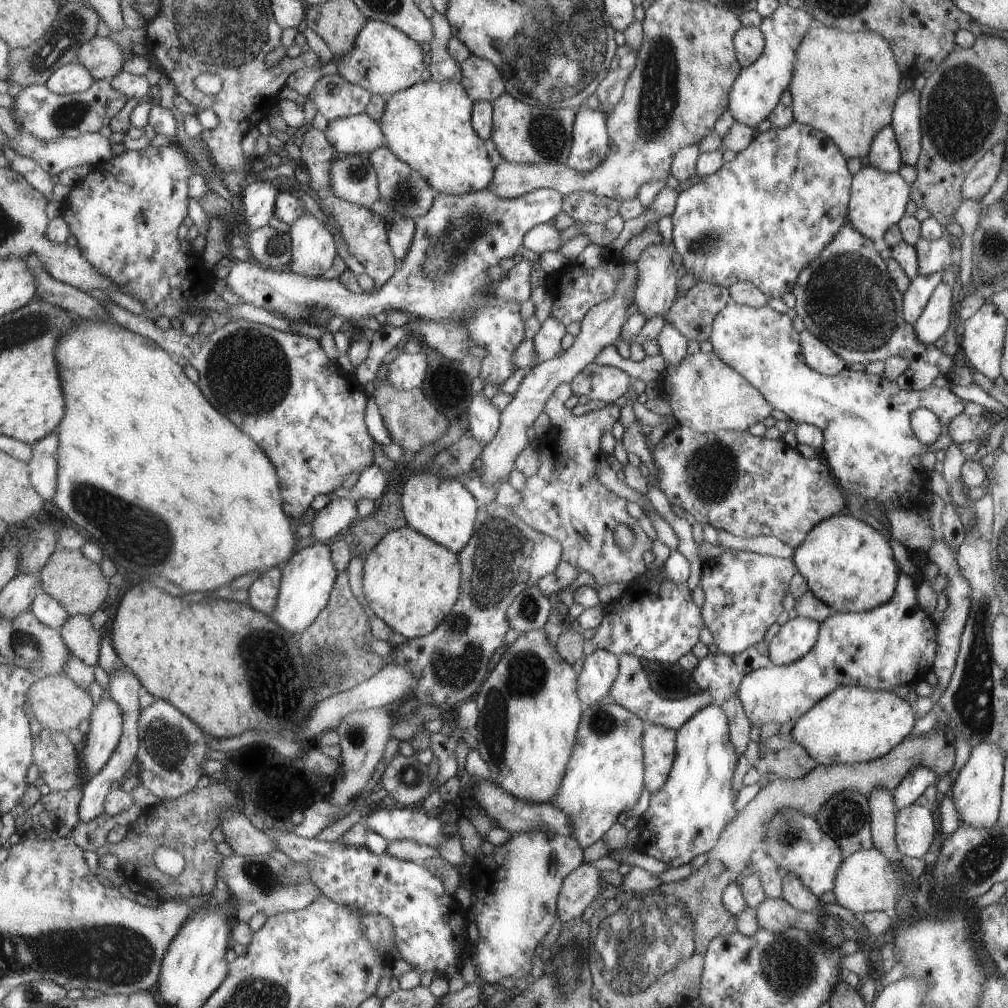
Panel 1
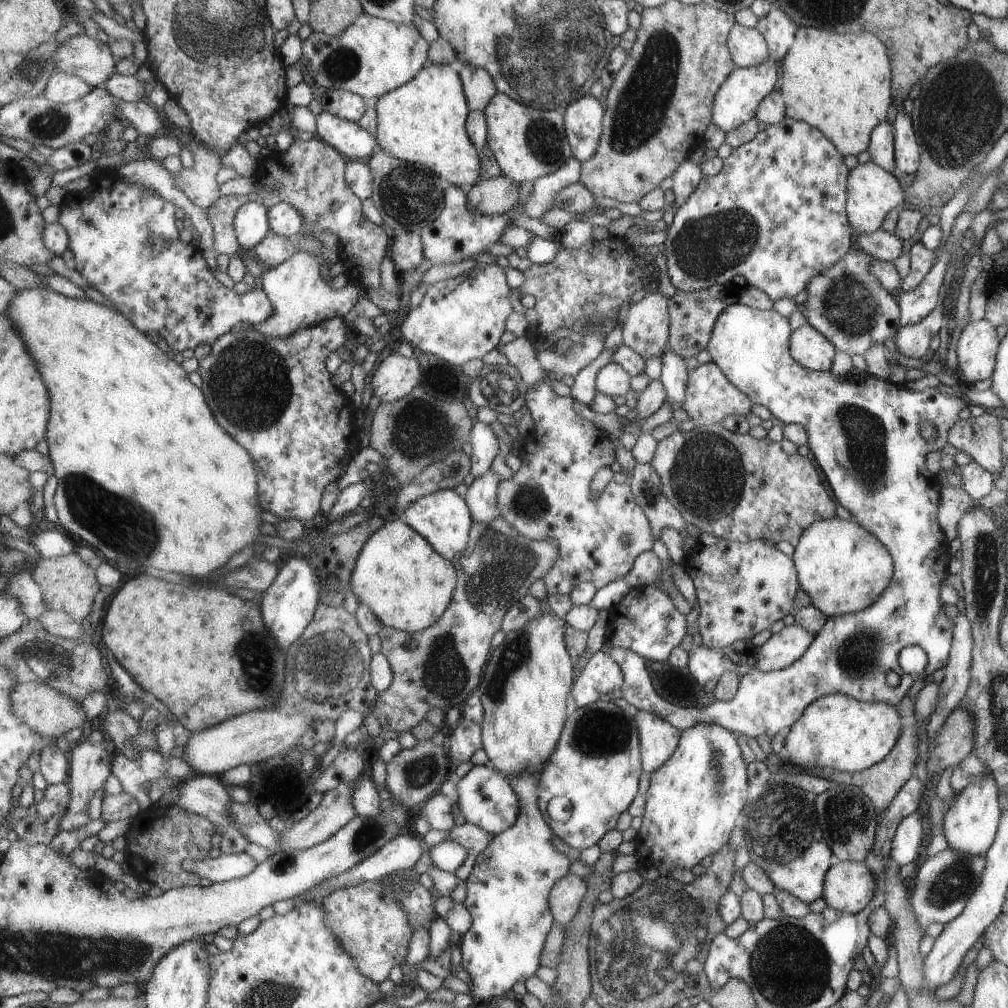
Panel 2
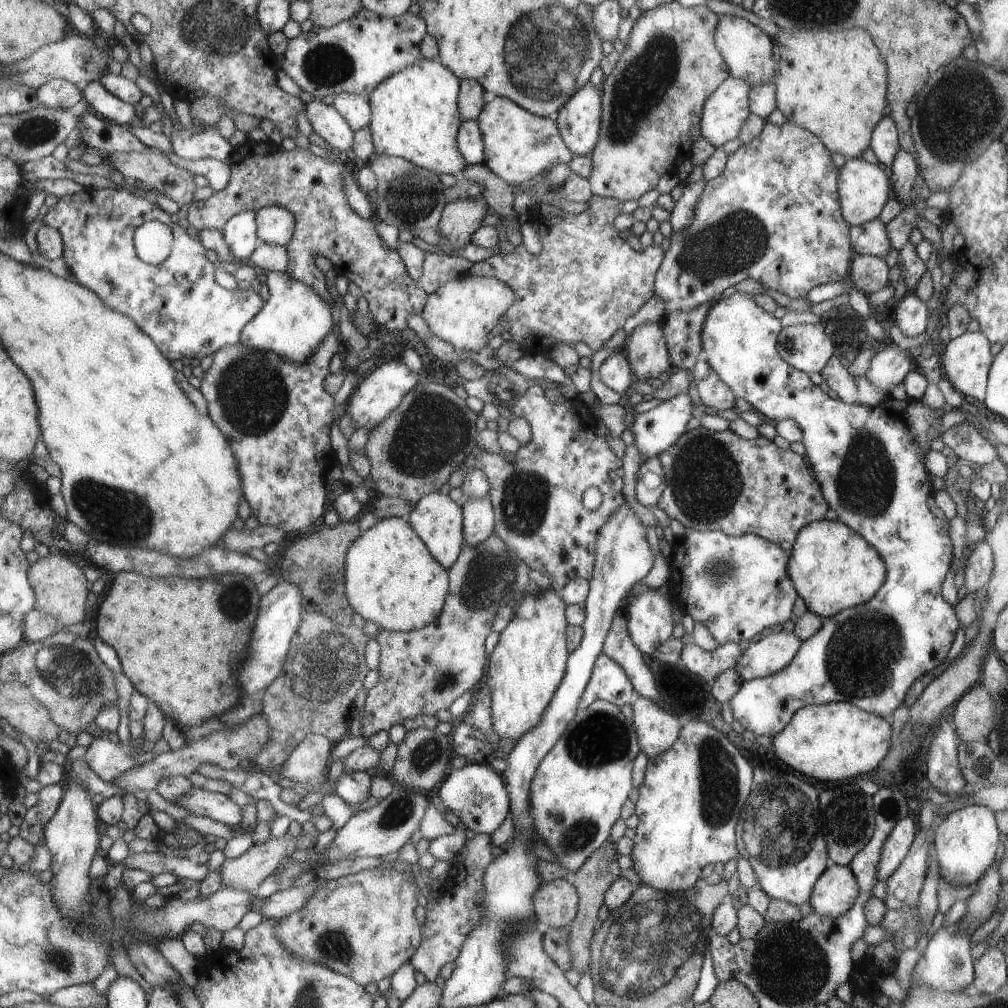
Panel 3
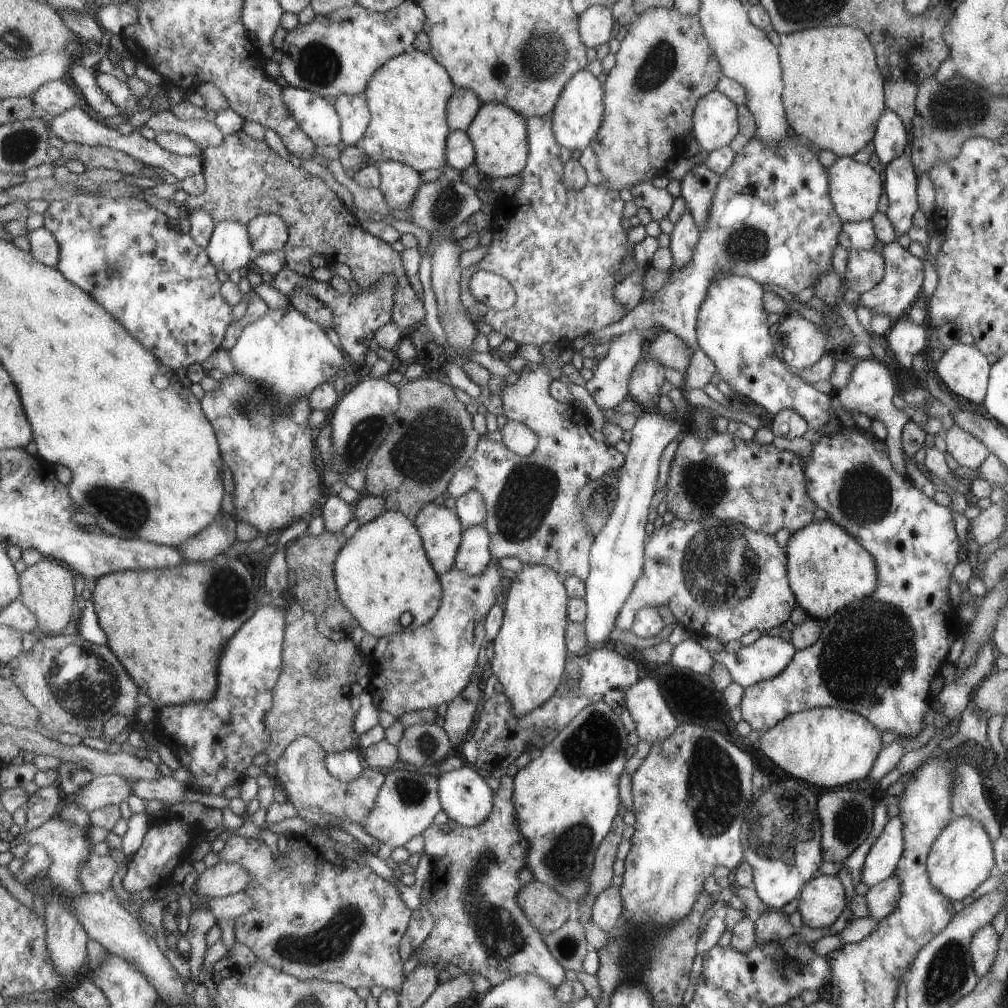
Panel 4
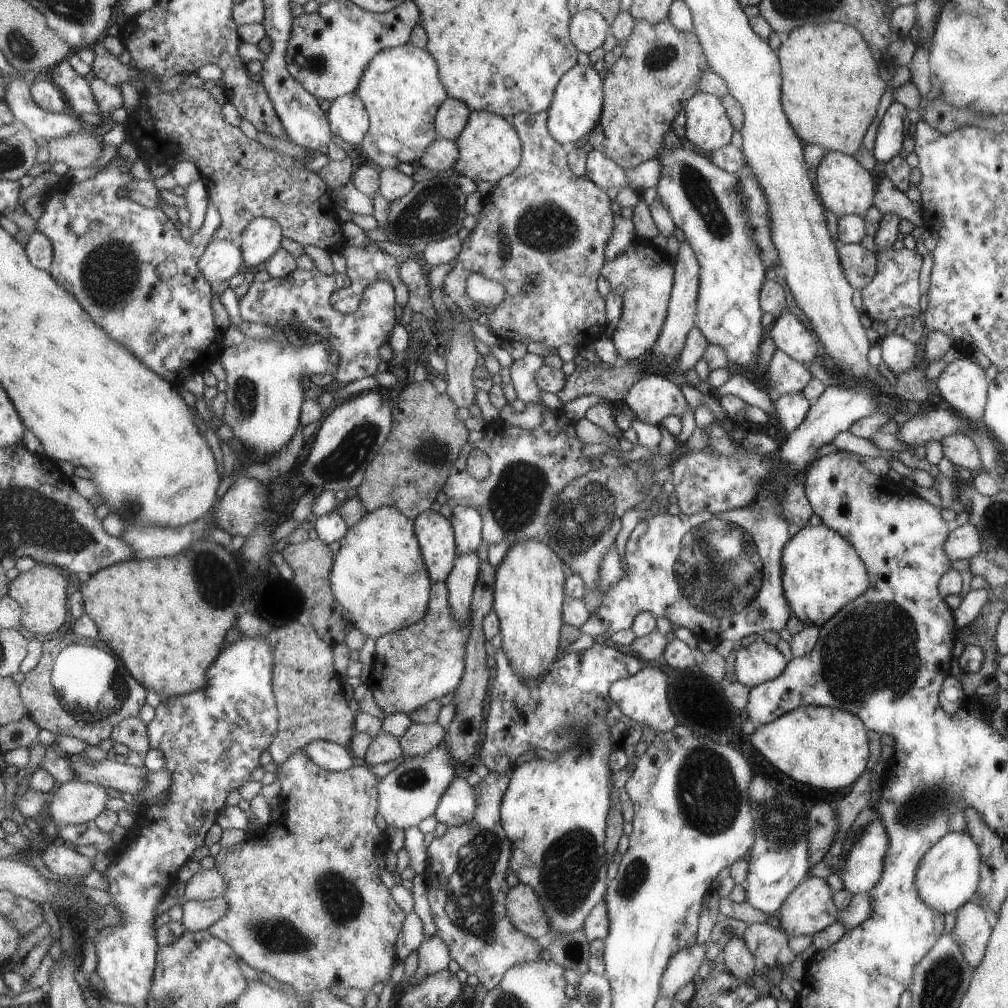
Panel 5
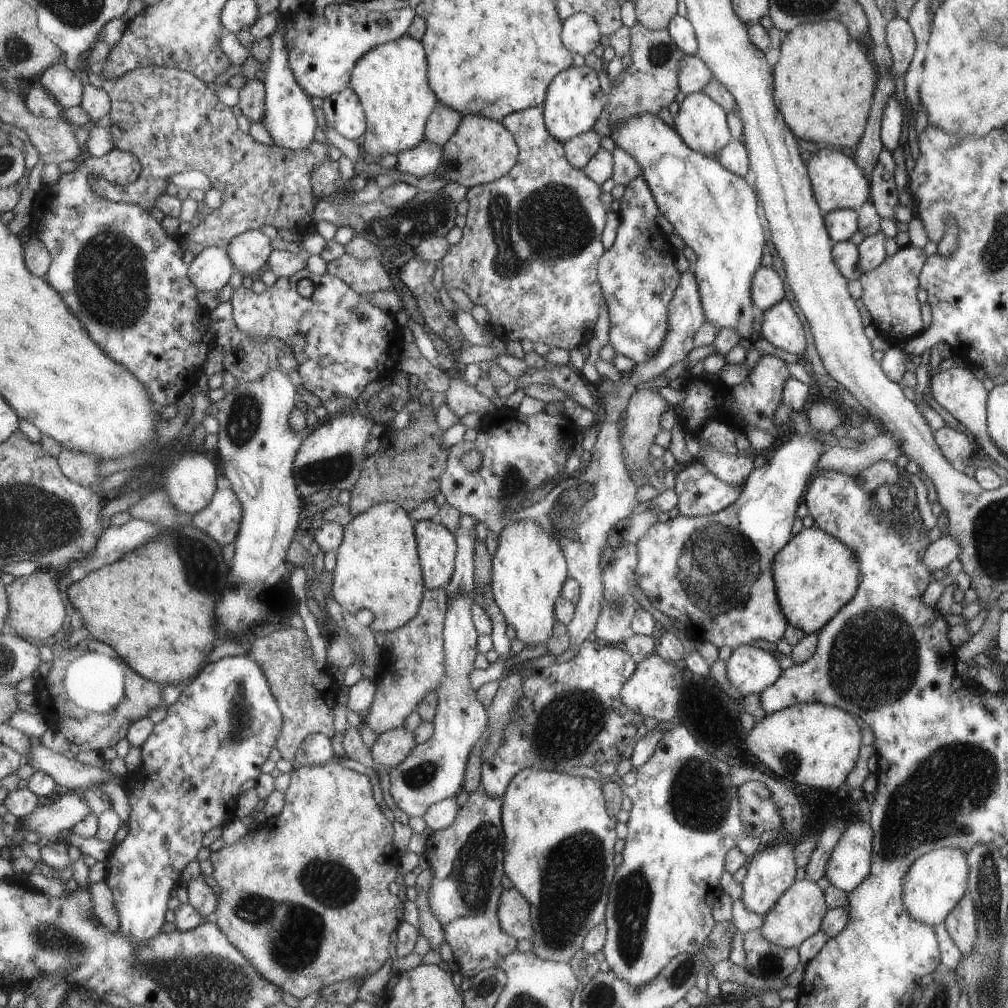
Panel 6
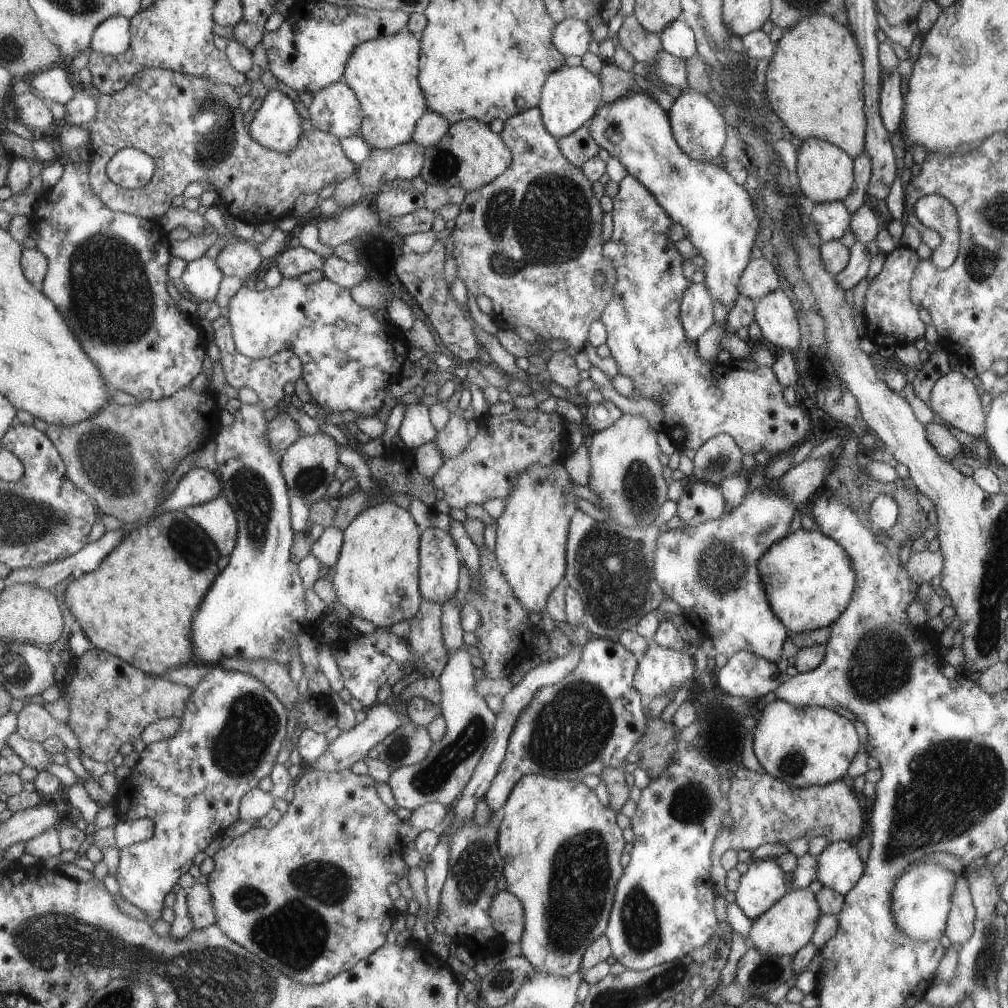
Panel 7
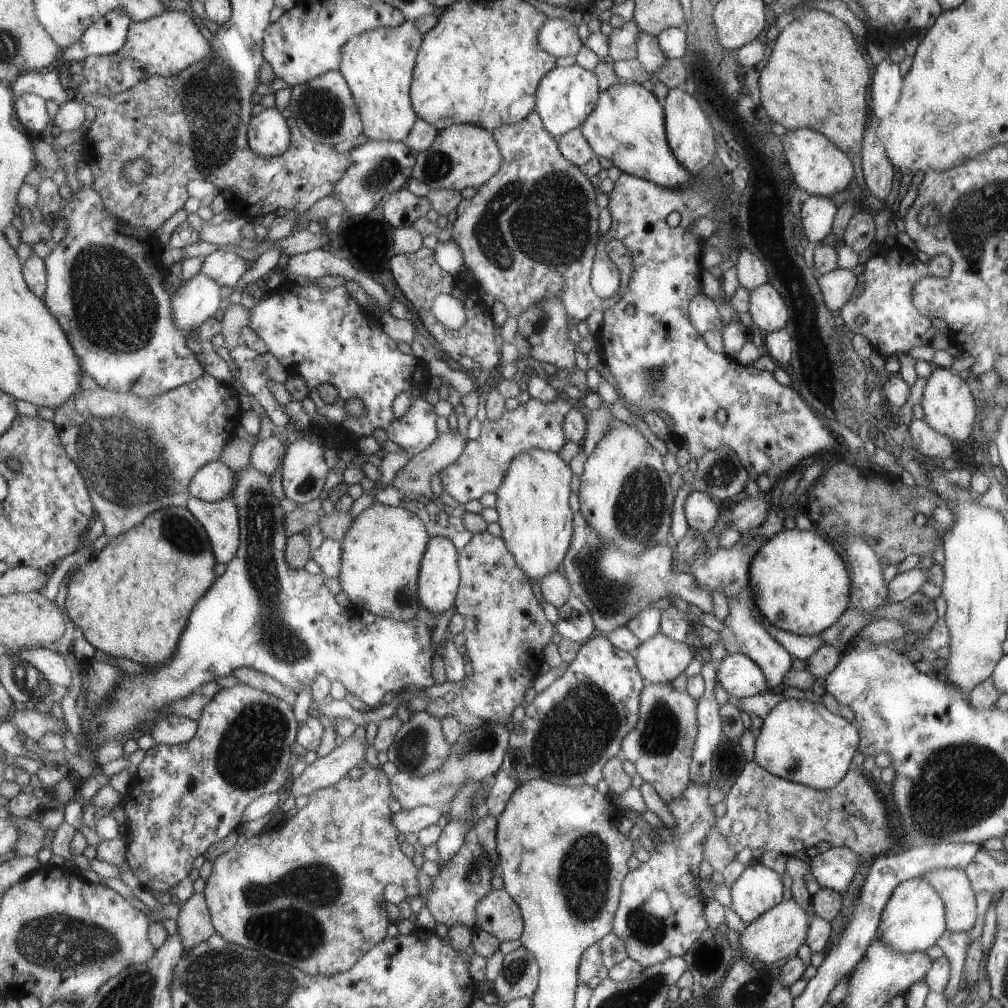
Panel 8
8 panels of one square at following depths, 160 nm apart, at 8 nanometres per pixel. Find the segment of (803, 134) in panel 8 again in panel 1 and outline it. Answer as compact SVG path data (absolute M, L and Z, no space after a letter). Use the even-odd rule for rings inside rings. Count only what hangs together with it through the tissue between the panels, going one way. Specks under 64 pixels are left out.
M872 165L862 166L853 174L852 192L846 222L856 229L865 239L876 241L884 238L889 227L903 218L905 205L911 199L911 186L898 173L881 172Z

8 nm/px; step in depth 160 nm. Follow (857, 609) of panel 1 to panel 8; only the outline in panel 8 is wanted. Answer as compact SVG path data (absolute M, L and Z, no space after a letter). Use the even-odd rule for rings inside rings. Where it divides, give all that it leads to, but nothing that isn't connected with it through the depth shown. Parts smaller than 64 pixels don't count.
M781 529L773 538L765 540L750 564L750 580L755 595L757 610L771 626L795 635L813 636L832 627L843 615L849 602L849 576L847 570L833 550L833 546L815 534L815 530Z

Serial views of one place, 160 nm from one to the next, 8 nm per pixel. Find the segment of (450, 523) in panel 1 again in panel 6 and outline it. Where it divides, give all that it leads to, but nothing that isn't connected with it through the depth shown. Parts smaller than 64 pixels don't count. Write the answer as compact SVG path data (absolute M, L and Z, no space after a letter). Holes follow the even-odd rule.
M431 519L418 521L416 533L427 589L445 587L456 569L458 542L456 533Z

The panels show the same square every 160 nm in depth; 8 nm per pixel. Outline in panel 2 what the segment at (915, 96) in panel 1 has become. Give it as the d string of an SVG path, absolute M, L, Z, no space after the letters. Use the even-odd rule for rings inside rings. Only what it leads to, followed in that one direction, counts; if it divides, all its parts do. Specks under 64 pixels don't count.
M899 107L896 109L893 127L893 152L895 172L913 174L918 167L918 144L912 129L910 115Z

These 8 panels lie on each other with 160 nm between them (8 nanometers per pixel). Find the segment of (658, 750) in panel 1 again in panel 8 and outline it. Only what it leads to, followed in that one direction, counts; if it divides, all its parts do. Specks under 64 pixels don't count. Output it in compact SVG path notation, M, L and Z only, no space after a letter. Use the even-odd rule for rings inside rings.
M657 632L637 646L636 668L649 684L669 684L691 662L691 652L685 642L669 640Z

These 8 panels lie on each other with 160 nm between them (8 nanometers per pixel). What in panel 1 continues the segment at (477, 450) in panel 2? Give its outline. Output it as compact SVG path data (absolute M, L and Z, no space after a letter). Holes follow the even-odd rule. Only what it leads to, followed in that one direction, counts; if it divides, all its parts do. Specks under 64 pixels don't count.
M477 384L474 398L468 408L470 431L485 445L491 443L499 433L502 413L493 406L491 398L485 396L482 388Z

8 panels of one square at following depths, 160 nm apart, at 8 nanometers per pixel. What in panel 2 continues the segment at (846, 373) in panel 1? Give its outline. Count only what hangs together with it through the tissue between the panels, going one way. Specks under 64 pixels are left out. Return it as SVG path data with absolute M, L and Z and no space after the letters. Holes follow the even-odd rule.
M737 302L727 305L719 313L705 350L710 354L711 362L722 370L729 382L748 396L751 402L765 406L774 422L803 426L809 454L820 464L836 499L851 515L850 520L869 531L887 548L893 559L893 576L887 588L869 606L856 613L826 617L823 626L795 662L778 671L753 669L745 673L733 698L728 701L714 700L706 707L685 708L662 699L651 684L646 659L628 648L611 646L604 641L601 650L616 661L623 673L621 697L637 710L653 713L681 731L697 723L711 723L747 737L772 737L791 727L812 700L833 693L864 703L885 703L896 707L901 700L905 700L905 696L909 696L909 692L913 692L913 684L917 684L918 677L905 674L899 666L897 657L903 646L917 645L926 652L927 664L923 673L927 675L927 681L949 658L954 624L949 616L945 616L945 604L941 604L941 584L945 584L945 577L950 574L949 560L953 560L954 556L949 555L950 540L945 536L940 520L937 520L942 486L936 474L927 470L925 455L941 450L947 442L948 431L958 419L959 410L968 403L965 398L947 397L933 387L920 392L907 389L903 382L894 378L876 378L870 374L866 378L849 374L834 377L827 371L810 371L797 364L791 356L791 334L789 320L772 308L762 311ZM922 421L930 422L935 427L936 437L932 441L926 441L920 435ZM889 671L896 672L898 676L896 686L887 686L885 674Z

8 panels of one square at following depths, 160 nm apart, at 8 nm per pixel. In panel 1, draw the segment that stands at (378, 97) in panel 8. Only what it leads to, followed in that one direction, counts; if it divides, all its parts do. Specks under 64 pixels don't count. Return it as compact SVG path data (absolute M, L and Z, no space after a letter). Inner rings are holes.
M430 78L405 91L392 94L391 100L387 102L385 116L380 121L389 142L387 147L391 148L393 154L409 164L413 170L417 170L421 176L425 176L427 182L439 193L465 195L486 190L493 184L497 167L493 164L486 141L477 134L477 130L473 126L475 104L464 86L455 80L439 84Z

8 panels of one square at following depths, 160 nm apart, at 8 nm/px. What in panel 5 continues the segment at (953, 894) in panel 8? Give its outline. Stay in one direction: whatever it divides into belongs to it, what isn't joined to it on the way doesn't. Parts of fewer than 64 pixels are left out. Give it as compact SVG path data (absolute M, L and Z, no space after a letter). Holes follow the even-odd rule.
M969 900L955 910L951 934L957 941L964 959L975 970L984 956L992 934L992 920L985 908Z

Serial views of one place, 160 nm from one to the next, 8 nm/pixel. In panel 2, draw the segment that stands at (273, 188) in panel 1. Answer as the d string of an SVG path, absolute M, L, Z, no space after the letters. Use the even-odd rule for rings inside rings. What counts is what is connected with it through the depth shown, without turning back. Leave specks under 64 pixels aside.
M249 201L240 208L234 219L234 228L241 249L252 253L254 248L271 233L269 209L269 206L257 201Z

